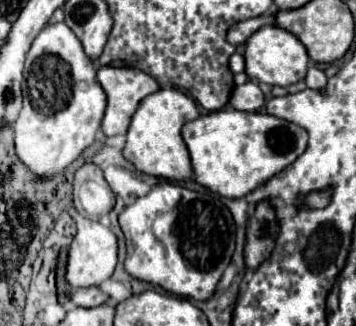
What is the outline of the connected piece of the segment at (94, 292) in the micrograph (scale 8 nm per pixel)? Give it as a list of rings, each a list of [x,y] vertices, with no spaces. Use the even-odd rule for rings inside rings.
[[[81,287],[71,293],[71,301],[77,307],[97,307],[103,305],[109,297],[99,287]]]

